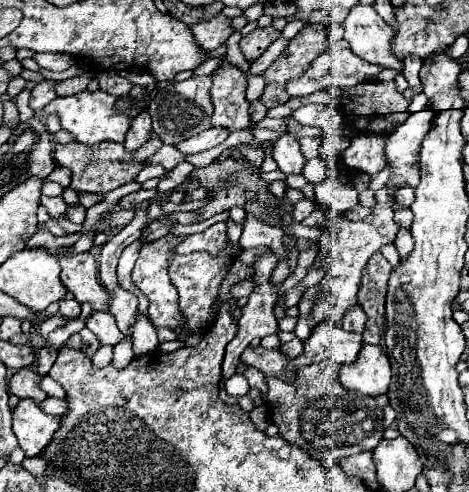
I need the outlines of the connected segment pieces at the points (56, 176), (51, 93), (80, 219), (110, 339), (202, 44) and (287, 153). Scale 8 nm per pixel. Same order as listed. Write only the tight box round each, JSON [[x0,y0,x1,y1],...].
[[47,166,71,188],[29,78,59,112],[67,204,85,224],[87,312,123,346],[191,14,233,52],[273,132,305,174]]

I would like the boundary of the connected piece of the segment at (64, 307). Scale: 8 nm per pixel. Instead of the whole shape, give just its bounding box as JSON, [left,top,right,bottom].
[59,298,81,320]

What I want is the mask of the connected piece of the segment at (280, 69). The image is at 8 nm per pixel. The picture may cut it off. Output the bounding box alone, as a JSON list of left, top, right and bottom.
[261,26,327,108]

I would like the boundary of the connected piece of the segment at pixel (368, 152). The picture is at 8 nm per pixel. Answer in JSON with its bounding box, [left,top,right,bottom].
[343,134,387,176]

